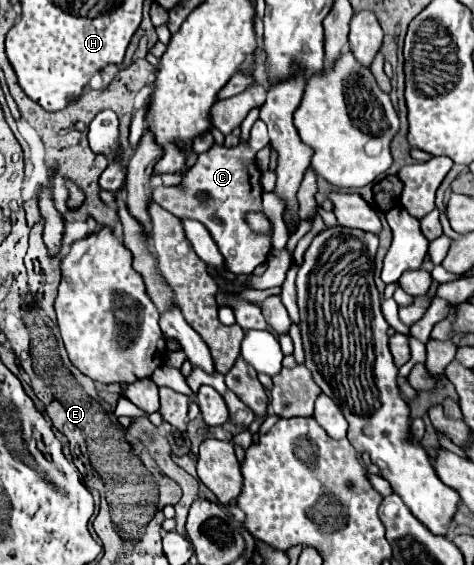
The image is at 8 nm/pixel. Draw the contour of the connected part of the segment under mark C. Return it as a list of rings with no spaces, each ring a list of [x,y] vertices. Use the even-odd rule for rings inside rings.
[[[256,120],[250,130],[248,142],[240,142],[234,148],[214,144],[208,152],[202,152],[198,156],[198,162],[188,172],[184,172],[180,186],[160,186],[152,194],[152,198],[174,216],[194,218],[202,222],[212,234],[222,258],[226,260],[226,270],[234,272],[236,276],[252,274],[256,266],[266,262],[268,252],[272,250],[272,228],[268,234],[258,234],[246,222],[248,212],[262,212],[262,174],[256,166],[256,152],[270,142],[262,126],[266,124],[262,120]],[[202,194],[206,194],[206,200],[202,200]]]

